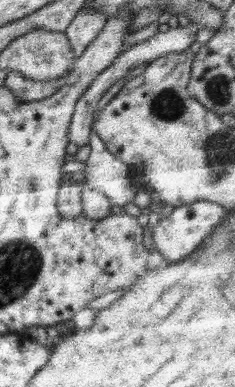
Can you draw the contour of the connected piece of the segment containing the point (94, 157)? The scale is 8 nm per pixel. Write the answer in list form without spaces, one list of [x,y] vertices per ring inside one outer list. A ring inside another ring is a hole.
[[[92,129],[89,138],[91,148],[89,157],[86,159],[86,168],[81,171],[86,177],[86,184],[79,180],[84,190],[97,189],[107,195],[112,205],[123,206],[133,201],[134,196],[118,196],[124,192],[132,192],[130,188],[130,176],[128,165],[116,158],[102,142],[98,133]]]

